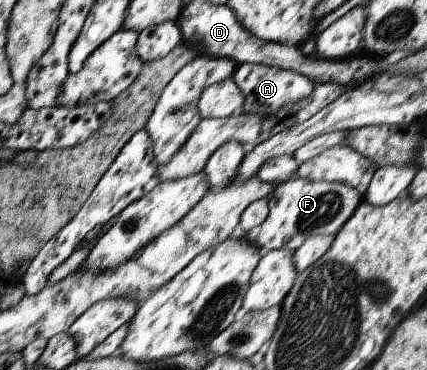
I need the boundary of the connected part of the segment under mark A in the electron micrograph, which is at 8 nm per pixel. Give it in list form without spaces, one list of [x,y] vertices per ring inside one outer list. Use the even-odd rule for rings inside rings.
[[[250,62],[238,65],[232,79],[245,95],[243,113],[264,113],[266,115],[276,114],[287,104],[309,98],[315,86],[309,77],[298,72]]]

